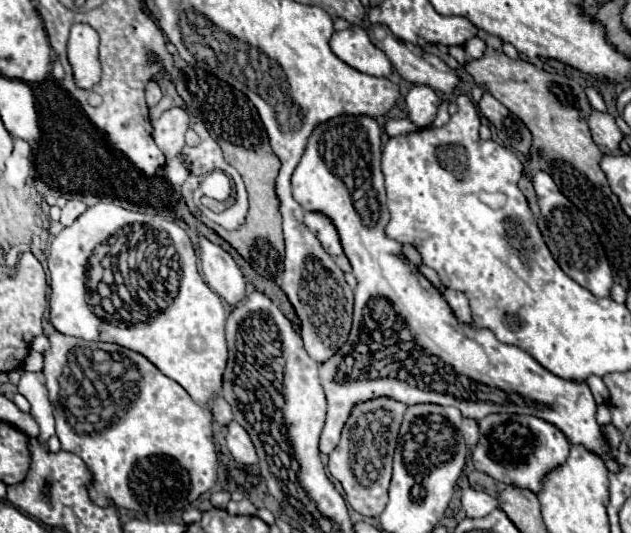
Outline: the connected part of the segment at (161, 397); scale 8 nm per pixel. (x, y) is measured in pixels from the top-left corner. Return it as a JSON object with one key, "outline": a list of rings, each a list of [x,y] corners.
{"outline":[[[52,333],[48,339],[50,339],[50,349],[44,353],[44,377],[46,377],[46,387],[50,391],[50,401],[52,401],[52,407],[54,407],[56,435],[58,435],[64,451],[70,451],[70,453],[78,455],[88,465],[88,469],[92,473],[92,481],[88,485],[88,495],[90,495],[92,503],[96,503],[100,507],[108,507],[110,505],[108,501],[112,499],[112,503],[116,507],[132,509],[132,511],[144,511],[148,517],[154,517],[154,513],[162,515],[166,511],[184,509],[190,503],[194,503],[202,493],[212,489],[212,485],[216,483],[216,471],[218,471],[216,449],[214,449],[214,443],[212,443],[212,415],[210,415],[208,409],[194,403],[190,399],[188,391],[182,385],[178,385],[174,379],[166,377],[164,373],[160,373],[140,353],[134,353],[134,351],[124,349],[120,345],[114,345],[114,343],[88,343],[84,339],[66,337],[62,333]]]}

